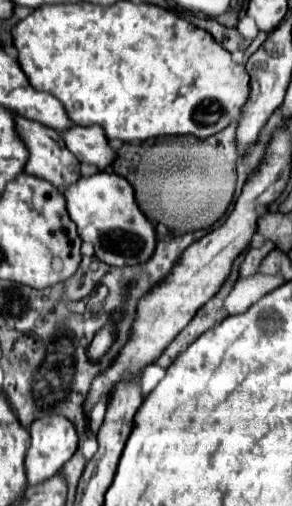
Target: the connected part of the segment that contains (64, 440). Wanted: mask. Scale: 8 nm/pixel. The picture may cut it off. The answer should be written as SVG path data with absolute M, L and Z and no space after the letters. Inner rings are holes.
M47 414L33 420L33 424L29 426L29 434L31 434L31 446L27 450L25 468L27 468L27 480L33 486L39 482L45 482L47 478L51 478L61 470L61 466L75 454L79 436L73 422L61 414Z

